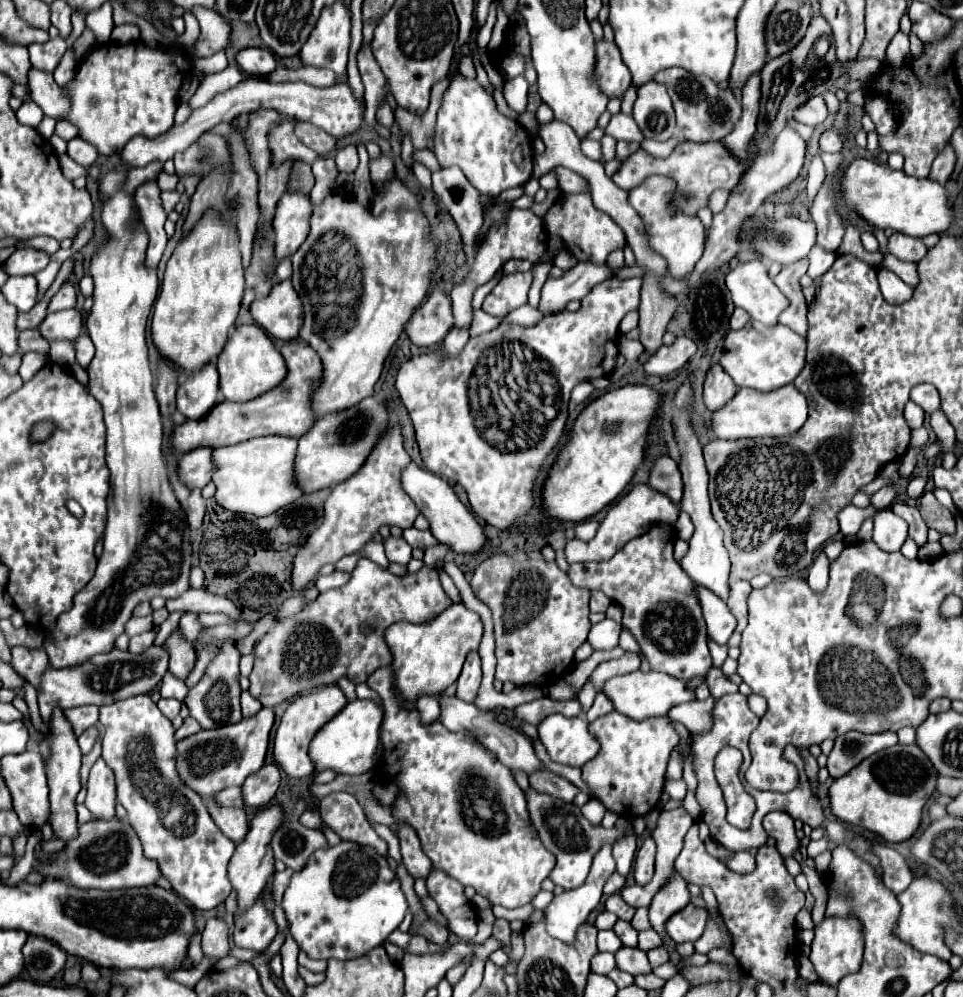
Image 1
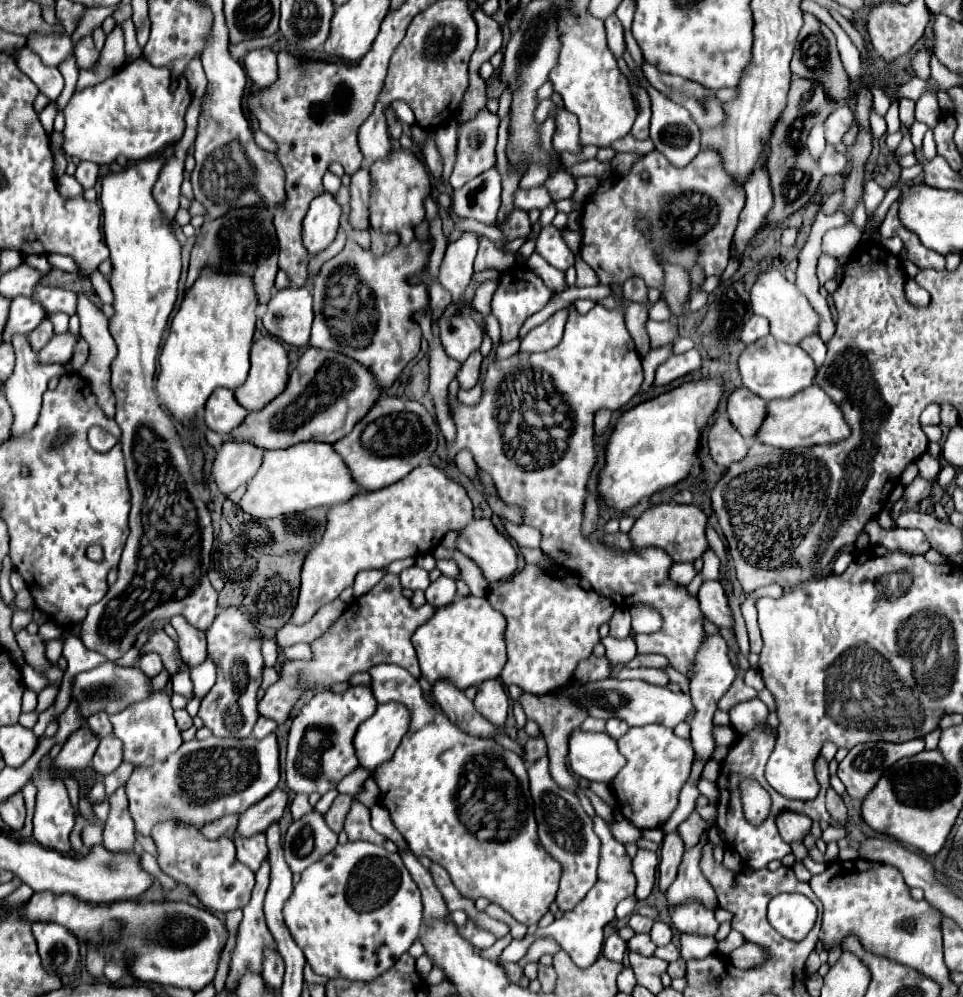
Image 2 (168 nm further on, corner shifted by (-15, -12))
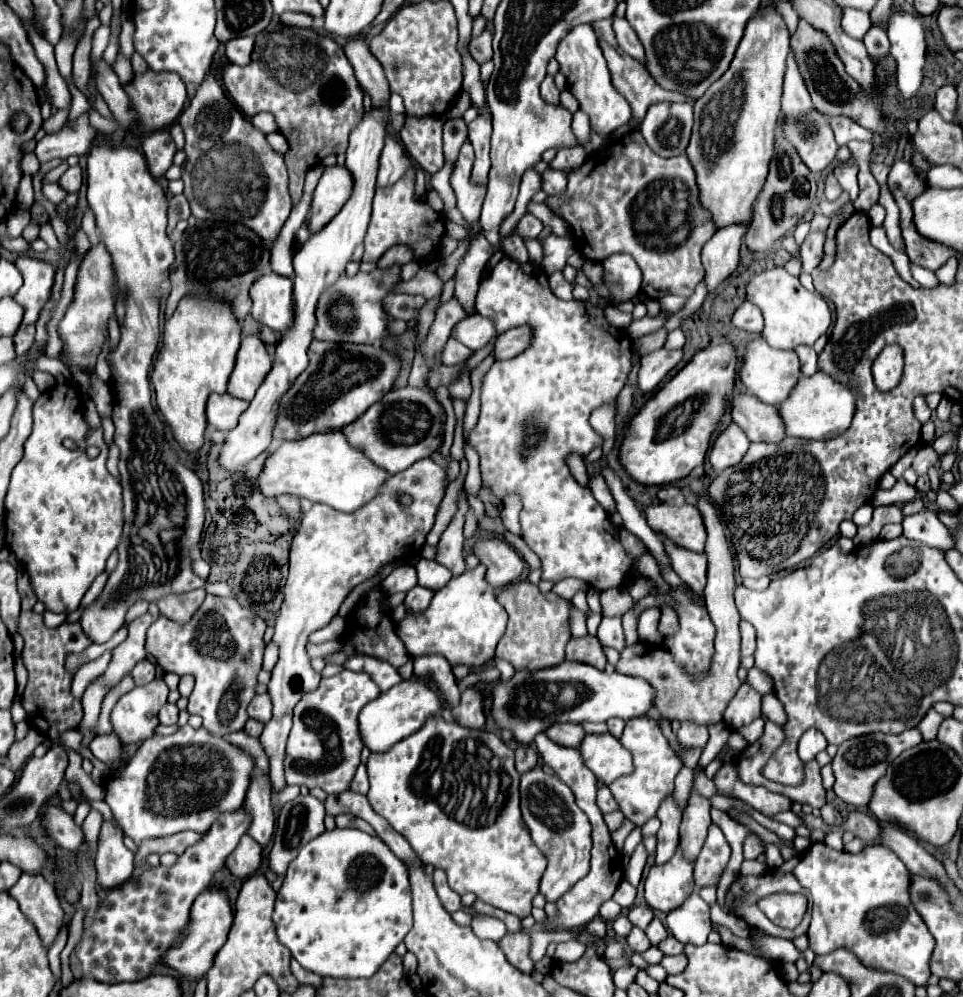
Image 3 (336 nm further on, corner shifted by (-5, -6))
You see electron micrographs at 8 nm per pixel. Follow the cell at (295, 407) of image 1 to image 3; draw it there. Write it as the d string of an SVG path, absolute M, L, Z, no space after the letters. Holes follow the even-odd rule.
M312 341L308 357L308 367L282 395L272 429L274 439L302 439L312 433L338 431L344 425L350 425L390 391L400 369L400 363L392 353L372 345Z

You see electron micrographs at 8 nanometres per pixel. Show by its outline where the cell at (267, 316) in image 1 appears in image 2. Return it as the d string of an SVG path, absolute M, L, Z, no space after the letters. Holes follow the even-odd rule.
M286 287L272 295L272 299L268 301L268 311L262 317L262 323L268 329L268 333L282 339L284 343L294 345L294 347L306 347L310 339L312 319L314 319L314 313L312 313L310 289L308 287Z

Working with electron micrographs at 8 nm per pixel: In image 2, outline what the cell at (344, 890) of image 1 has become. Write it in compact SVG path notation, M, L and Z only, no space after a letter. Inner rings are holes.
M348 841L324 855L324 859L312 863L312 867L302 873L300 883L294 887L288 903L284 905L284 921L314 973L328 979L340 977L348 981L372 981L388 971L418 939L422 925L422 901L420 891L416 883L412 883L412 877L398 853L390 853L370 841Z

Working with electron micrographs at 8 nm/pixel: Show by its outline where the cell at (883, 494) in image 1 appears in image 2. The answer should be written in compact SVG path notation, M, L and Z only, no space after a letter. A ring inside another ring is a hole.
M918 475L904 491L906 497L906 507L916 507L924 497L932 495L932 487L934 487L934 479L924 479L922 475Z

